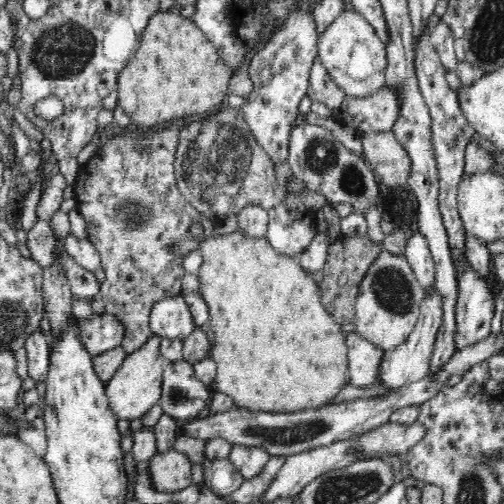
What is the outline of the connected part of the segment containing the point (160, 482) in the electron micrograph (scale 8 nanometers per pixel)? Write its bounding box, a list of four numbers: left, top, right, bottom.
[147,449,193,492]

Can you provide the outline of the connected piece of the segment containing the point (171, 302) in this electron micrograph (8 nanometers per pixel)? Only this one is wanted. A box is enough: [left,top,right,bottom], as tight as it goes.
[149,294,196,340]

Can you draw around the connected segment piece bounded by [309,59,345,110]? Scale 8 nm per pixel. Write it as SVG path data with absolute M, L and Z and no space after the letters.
M319 60L314 64L309 79L309 93L321 104L326 104L330 109L336 110L344 101L344 92L332 81L329 73L322 68Z

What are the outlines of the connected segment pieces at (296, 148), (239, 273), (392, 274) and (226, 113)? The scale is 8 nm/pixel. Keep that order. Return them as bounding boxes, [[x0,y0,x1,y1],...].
[[288,123,378,214],[197,230,349,413],[350,248,424,351],[175,103,286,222]]

